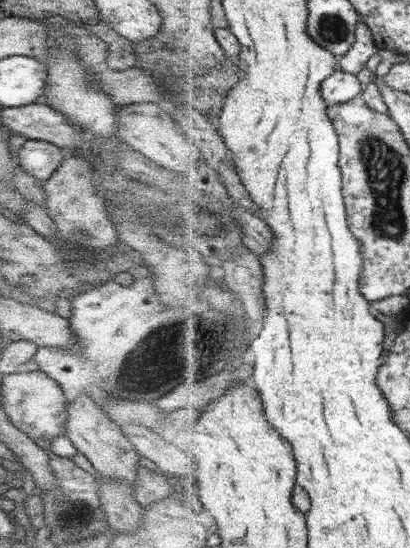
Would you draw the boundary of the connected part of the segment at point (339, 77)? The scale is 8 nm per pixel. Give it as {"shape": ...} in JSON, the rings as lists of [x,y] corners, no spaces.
{"shape":[[[341,70],[324,80],[322,92],[328,105],[334,107],[356,99],[363,92],[363,82],[359,80],[357,73]]]}

